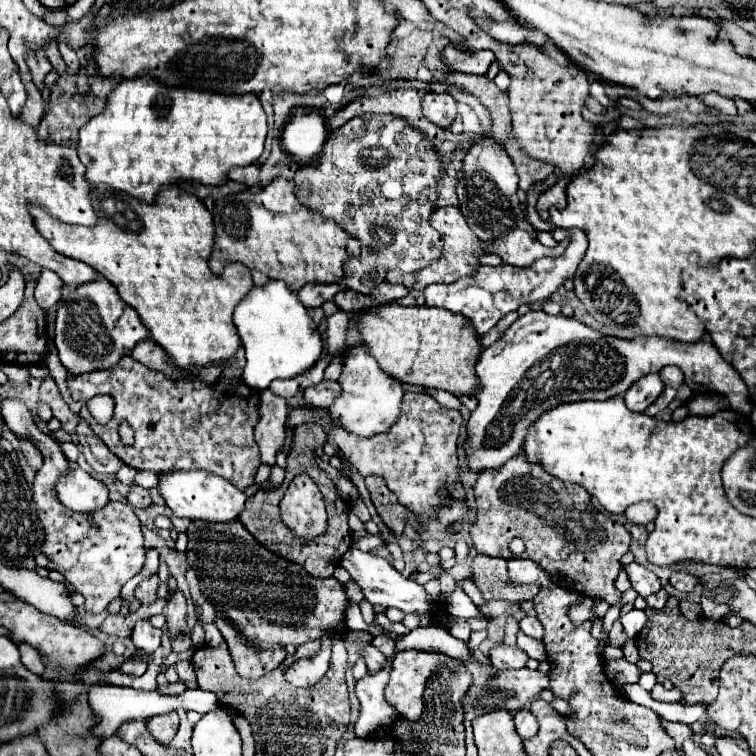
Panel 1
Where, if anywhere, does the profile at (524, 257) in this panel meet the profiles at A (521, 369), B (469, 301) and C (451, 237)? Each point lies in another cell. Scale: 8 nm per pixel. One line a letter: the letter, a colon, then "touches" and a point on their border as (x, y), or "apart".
A: apart
B: touches (541, 257)
C: touches (471, 229)

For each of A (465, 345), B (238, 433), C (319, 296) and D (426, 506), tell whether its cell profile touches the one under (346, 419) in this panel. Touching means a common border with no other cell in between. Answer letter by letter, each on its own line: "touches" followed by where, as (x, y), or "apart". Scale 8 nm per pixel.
A: touches (379, 365)
B: apart
C: apart
D: touches (376, 434)

